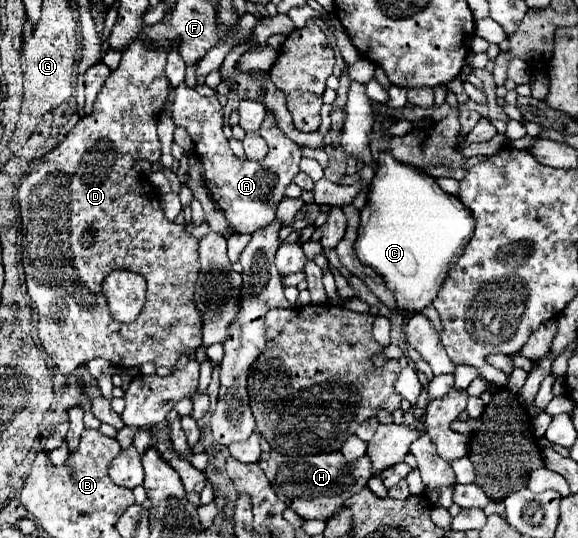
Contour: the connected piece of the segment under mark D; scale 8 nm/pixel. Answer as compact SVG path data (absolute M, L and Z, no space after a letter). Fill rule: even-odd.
M134 40L134 44L124 50L120 66L106 78L106 84L94 102L94 110L80 118L52 152L36 160L18 188L18 196L22 196L22 264L26 292L30 292L34 308L38 308L38 312L34 312L36 338L62 374L74 372L74 368L92 358L104 358L114 366L120 364L124 368L142 366L146 362L174 368L182 354L190 354L202 344L202 326L192 300L194 280L198 278L198 240L190 236L184 226L176 226L164 216L156 190L150 184L144 184L142 174L132 170L134 162L160 160L156 122L168 96L164 66L166 52L156 52L156 48L142 44L142 40ZM148 114L158 116L154 120L148 118ZM114 268L142 274L148 286L142 314L138 314L132 324L116 322L110 316L106 296L102 294L102 282ZM170 324L174 324L174 334L168 334Z

